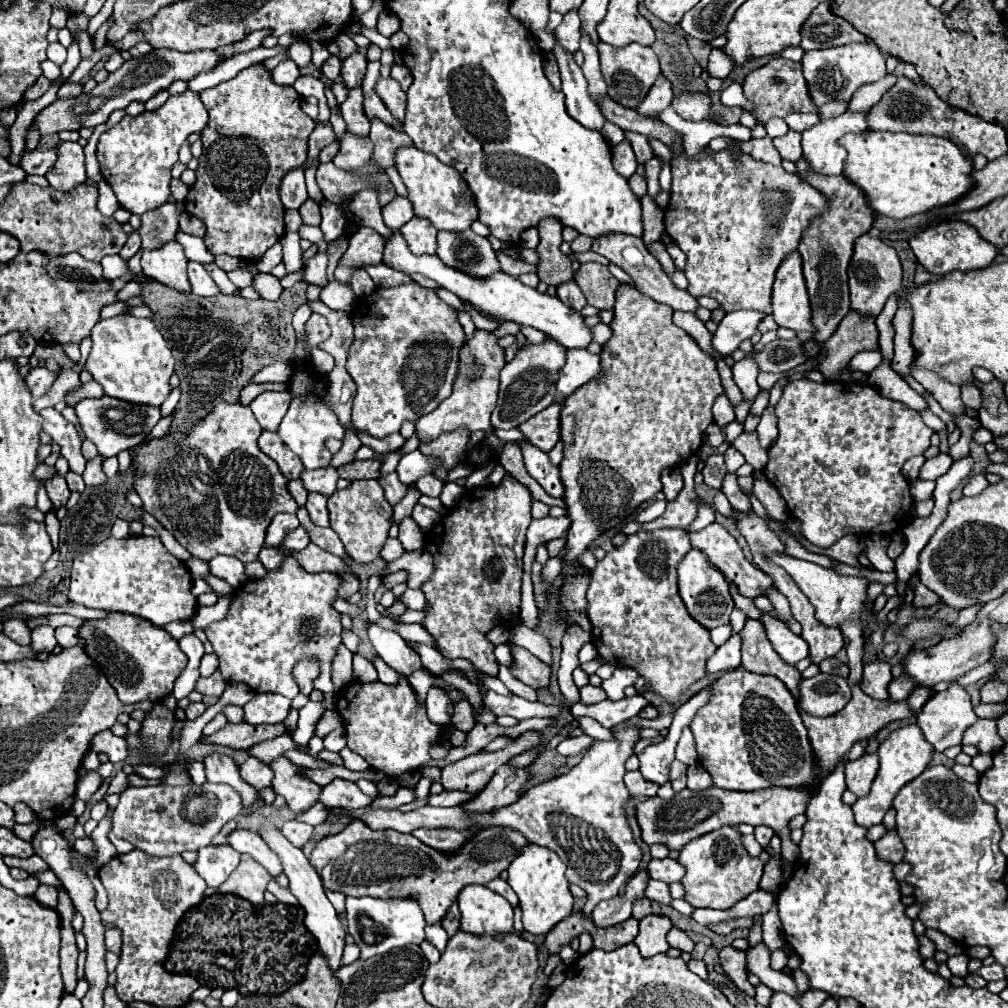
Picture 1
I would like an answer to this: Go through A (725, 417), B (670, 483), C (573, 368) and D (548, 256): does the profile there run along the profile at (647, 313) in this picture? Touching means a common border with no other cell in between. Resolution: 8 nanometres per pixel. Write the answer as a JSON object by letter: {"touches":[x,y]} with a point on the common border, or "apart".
{"A":{"touches":[712,405]},"B":{"touches":[661,474]},"C":{"touches":[590,380]},"D":"apart"}

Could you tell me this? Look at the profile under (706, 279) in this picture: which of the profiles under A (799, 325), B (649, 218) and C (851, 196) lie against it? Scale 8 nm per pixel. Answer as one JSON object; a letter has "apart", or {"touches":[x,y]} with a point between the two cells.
{"A":{"touches":[774,280]},"B":{"touches":[663,222]},"C":{"touches":[818,216]}}

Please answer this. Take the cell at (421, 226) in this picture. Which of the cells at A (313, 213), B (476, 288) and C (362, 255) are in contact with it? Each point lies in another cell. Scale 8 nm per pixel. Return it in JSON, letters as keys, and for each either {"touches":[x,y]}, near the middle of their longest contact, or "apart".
{"A":"apart","B":{"touches":[409,247]},"C":"apart"}

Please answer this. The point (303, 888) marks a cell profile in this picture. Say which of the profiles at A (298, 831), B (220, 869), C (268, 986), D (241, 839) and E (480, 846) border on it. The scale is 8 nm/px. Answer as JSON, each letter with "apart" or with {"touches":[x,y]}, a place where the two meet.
{"A":{"touches":[289,840]},"B":"apart","C":{"touches":[307,929]},"D":{"touches":[272,851]},"E":{"touches":[317,874]}}

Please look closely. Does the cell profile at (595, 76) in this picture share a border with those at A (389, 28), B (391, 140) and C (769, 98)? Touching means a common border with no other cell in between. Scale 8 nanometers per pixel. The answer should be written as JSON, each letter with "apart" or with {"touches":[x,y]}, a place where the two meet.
{"A":"apart","B":"apart","C":"apart"}

